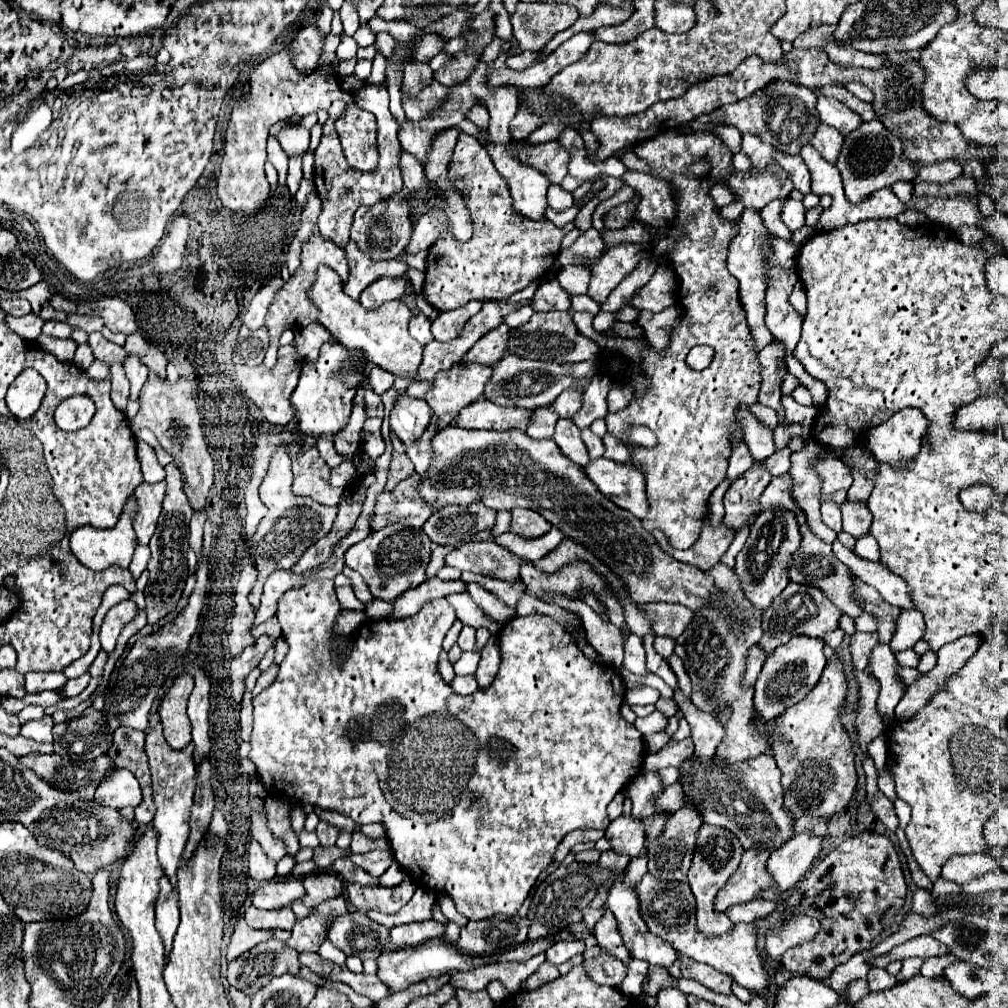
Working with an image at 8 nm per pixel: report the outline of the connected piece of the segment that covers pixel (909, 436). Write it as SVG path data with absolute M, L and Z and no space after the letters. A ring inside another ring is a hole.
M901 409L897 411L889 421L885 421L883 425L879 427L873 427L865 433L865 445L867 449L875 455L875 459L879 463L885 463L885 465L891 465L891 467L901 467L905 469L917 455L919 455L919 449L921 449L921 437L927 429L927 423L929 419L919 411L919 409Z

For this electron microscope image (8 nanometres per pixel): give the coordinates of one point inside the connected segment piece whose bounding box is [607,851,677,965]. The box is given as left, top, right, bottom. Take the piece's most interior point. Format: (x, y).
(623, 900)

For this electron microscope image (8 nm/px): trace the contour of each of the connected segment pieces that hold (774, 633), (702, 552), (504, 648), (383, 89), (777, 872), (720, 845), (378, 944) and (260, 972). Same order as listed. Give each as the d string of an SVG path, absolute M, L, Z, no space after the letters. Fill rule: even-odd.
M789 583L787 589L771 603L771 607L765 611L763 615L763 637L759 641L759 645L771 653L775 647L787 643L787 639L793 633L801 633L801 635L809 635L809 637L823 637L827 631L833 631L839 627L839 619L841 619L843 611L833 605L825 593L821 593L819 587L811 587L811 585L803 585L803 583Z
M707 517L703 521L705 521L705 525L703 525L703 529L699 533L699 539L685 551L673 549L673 545L665 537L665 533L661 533L661 531L655 531L653 537L657 539L659 547L667 555L671 555L671 557L675 557L675 559L679 559L683 563L693 563L693 565L697 565L703 571L709 571L711 567L721 563L721 557L725 555L727 547L733 543L735 533L725 523L713 527L713 525L709 525Z
M321 579L311 581L299 589L289 589L277 609L277 619L281 621L283 639L289 645L289 653L285 661L281 663L277 679L263 689L255 701L253 701L253 733L251 733L251 751L249 759L255 763L257 775L267 791L267 795L273 795L273 791L293 803L307 803L321 809L337 811L345 817L351 817L357 825L365 823L381 823L387 829L387 839L391 841L391 849L395 859L409 871L409 877L417 881L419 887L427 887L433 891L443 891L453 897L455 907L459 913L463 913L467 919L479 921L493 917L497 913L513 915L525 897L529 895L533 883L541 875L543 869L553 861L555 849L561 843L561 839L575 829L607 829L609 817L607 817L607 805L615 797L617 791L621 791L641 769L643 763L643 737L635 729L633 723L627 723L619 715L619 703L623 703L625 687L621 679L621 699L617 689L617 671L611 665L597 665L583 657L581 649L575 645L571 637L567 637L565 629L547 615L525 615L525 617L513 617L499 629L499 649L501 649L501 665L495 681L487 689L478 689L475 693L461 697L451 691L451 687L441 679L437 669L438 658L442 651L443 639L456 620L455 609L451 603L443 599L435 599L423 605L423 609L415 617L405 619L381 619L381 621L365 621L355 633L351 635L349 645L337 647L337 633L333 631L335 619L339 617L341 607L337 603L333 581ZM349 723L359 723L359 735L353 739L349 737ZM467 741L479 741L475 761L473 761L473 773L467 779ZM473 795L479 797L479 801L473 805Z
M387 83L379 85L364 85L355 93L355 103L364 110L375 113L379 121L379 133L377 133L377 145L379 145L379 169L375 173L363 173L357 169L351 169L347 165L347 159L343 155L343 149L339 147L339 137L335 128L334 117L329 117L323 127L321 143L315 151L315 187L323 201L323 211L317 219L317 227L323 239L329 239L337 243L339 247L345 247L349 241L349 229L353 223L353 213L361 205L375 205L381 199L387 199L391 195L399 195L403 191L403 175L399 167L401 157L401 143L399 143L399 125L393 119L389 111L389 91Z
M803 831L787 841L781 851L775 851L767 861L767 867L769 873L775 877L777 887L771 889L771 893L763 893L763 899L777 899L779 893L795 887L811 869L821 849L823 837L817 837L811 831Z
M703 825L699 829L699 841L697 841L697 847L693 853L693 863L691 863L687 881L697 899L697 931L705 937L725 935L727 931L733 929L733 923L729 921L729 917L725 913L713 911L713 897L725 885L725 881L733 875L733 871L739 867L741 855L743 855L743 847L741 847L739 839L733 833L727 833L727 829L719 829L715 825Z
M351 911L331 923L327 939L345 955L375 959L381 955L383 945L389 939L389 931L383 925L375 925L375 921L371 921L365 913Z
M269 939L265 943L255 945L241 957L229 961L227 965L227 981L235 989L245 995L255 995L261 987L265 987L277 975L299 975L301 963L297 959L297 951L291 949L283 941Z

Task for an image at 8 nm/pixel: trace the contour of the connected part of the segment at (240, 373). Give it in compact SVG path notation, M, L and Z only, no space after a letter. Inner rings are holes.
M285 345L279 349L279 359L277 359L277 365L273 369L267 369L265 365L257 365L257 367L239 365L237 367L237 379L239 379L241 391L263 411L263 415L269 423L287 425L293 417L289 397L291 397L291 393L299 381L301 367L303 367L303 357L299 355L299 351L293 345Z

